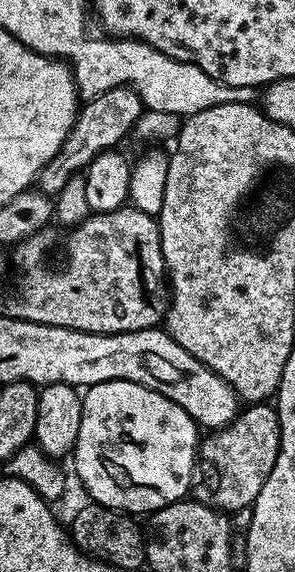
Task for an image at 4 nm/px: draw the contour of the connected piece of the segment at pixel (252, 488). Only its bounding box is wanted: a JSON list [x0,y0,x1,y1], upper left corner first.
[193,402,279,514]

